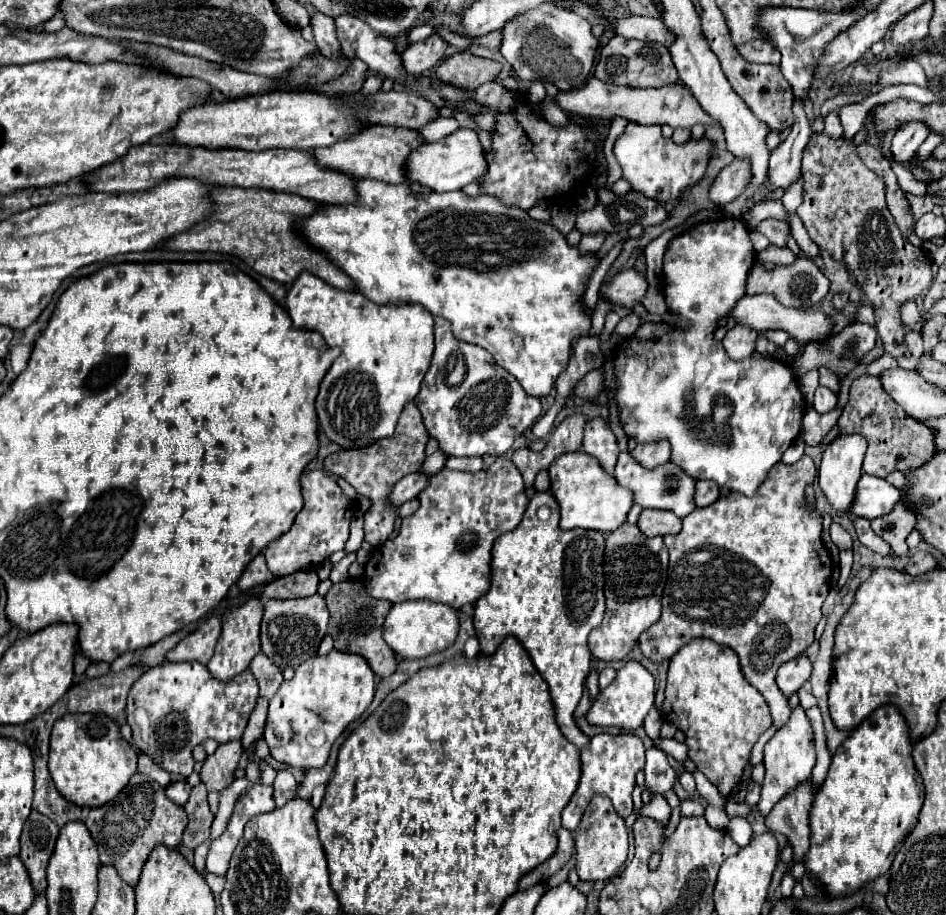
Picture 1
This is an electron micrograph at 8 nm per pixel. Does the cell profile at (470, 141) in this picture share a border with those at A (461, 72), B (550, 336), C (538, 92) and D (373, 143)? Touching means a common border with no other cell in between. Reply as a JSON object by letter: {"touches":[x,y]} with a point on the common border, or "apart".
{"A":"apart","B":{"touches":[446,191]},"C":"apart","D":{"touches":[407,158]}}

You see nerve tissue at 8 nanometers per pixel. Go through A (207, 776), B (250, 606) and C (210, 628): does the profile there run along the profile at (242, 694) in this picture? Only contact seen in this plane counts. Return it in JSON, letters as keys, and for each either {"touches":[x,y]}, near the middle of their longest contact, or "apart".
{"A":{"touches":[229,741]},"B":{"touches":[216,677]},"C":{"touches":[186,661]}}

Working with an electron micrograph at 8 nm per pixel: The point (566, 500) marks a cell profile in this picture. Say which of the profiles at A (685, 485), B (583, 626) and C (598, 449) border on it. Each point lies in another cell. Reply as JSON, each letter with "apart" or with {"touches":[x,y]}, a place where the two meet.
{"A":{"touches":[624,487]},"B":{"touches":[572,527]},"C":{"touches":[598,461]}}

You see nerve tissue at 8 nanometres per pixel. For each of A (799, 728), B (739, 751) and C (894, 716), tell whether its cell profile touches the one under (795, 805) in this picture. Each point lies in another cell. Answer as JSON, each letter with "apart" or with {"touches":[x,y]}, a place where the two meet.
{"A":{"touches":[785,794]},"B":"apart","C":{"touches":[809,825]}}

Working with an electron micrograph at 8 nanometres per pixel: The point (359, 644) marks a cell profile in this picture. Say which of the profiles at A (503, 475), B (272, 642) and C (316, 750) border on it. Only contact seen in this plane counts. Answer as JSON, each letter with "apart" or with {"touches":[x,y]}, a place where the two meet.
{"A":{"touches":[373,596]},"B":{"touches":[328,614]},"C":{"touches":[359,656]}}

